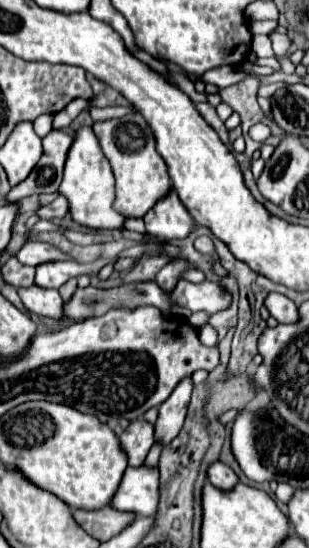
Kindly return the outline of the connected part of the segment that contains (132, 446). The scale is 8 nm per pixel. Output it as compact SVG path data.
M143 418L133 420L129 424L129 428L119 436L121 448L127 454L127 462L129 466L141 466L155 442L155 438L151 438L151 434L155 434L153 424L145 422Z

